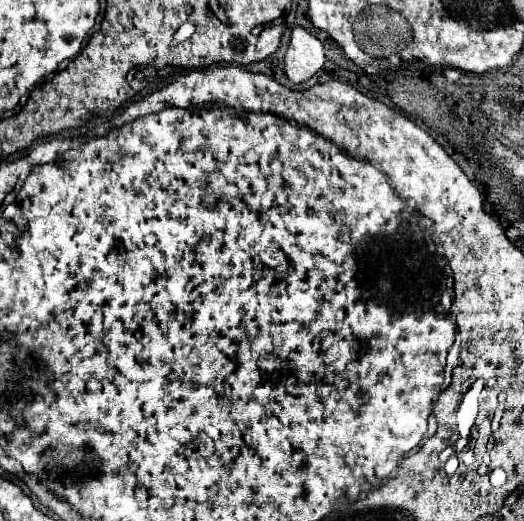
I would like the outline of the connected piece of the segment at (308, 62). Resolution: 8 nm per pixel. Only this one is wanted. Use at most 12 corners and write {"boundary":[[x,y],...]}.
{"boundary":[[303,27],[291,31],[285,77],[303,83],[325,63],[323,43]]}

